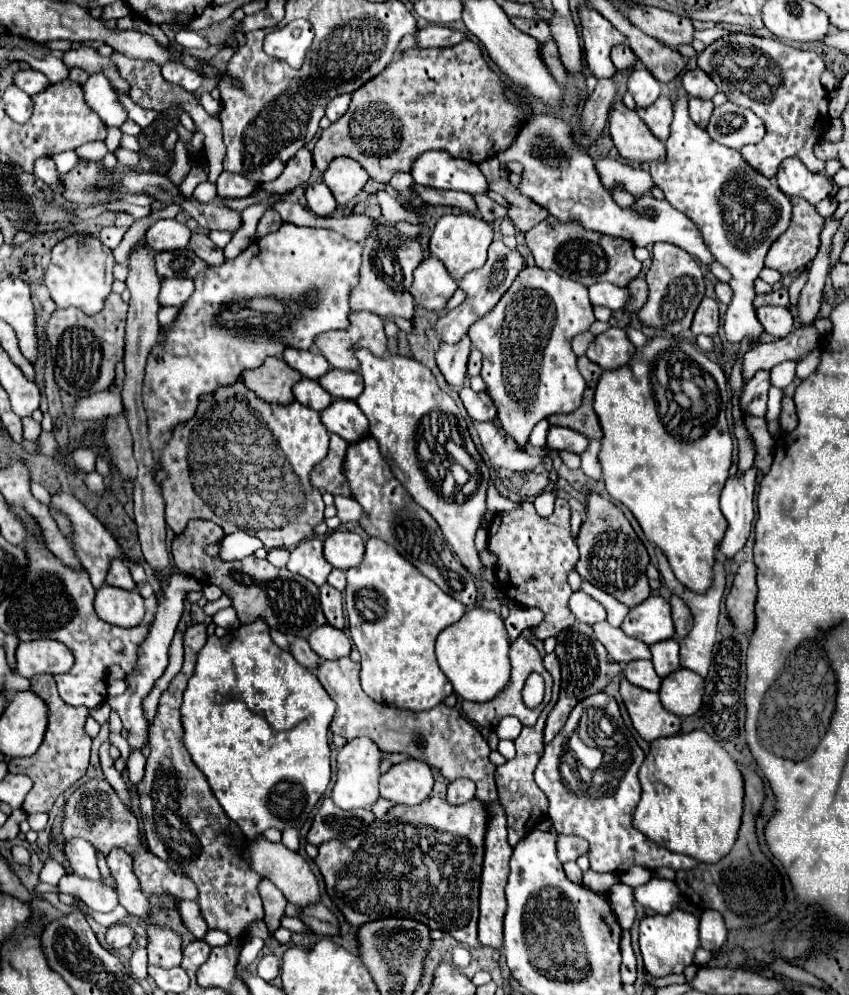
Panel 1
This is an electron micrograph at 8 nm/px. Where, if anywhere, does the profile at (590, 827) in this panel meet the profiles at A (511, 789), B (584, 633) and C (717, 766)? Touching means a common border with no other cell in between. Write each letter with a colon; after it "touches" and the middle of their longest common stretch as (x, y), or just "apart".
A: touches (537, 784)
B: touches (570, 712)
C: touches (644, 834)

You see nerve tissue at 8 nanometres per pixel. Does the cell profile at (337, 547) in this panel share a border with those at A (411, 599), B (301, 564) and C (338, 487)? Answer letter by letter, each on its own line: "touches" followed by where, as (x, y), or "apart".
A: touches (362, 559)
B: touches (324, 556)
C: apart

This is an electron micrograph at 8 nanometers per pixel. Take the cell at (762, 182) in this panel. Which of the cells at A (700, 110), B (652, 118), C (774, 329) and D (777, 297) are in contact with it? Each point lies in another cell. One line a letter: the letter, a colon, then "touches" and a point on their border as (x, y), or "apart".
A: touches (691, 117)
B: touches (671, 122)
C: touches (759, 320)
D: touches (753, 301)

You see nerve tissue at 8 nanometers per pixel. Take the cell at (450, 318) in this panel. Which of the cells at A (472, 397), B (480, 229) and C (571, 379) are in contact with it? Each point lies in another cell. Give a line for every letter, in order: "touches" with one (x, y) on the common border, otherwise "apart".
A: apart
B: touches (481, 265)
C: touches (497, 301)

